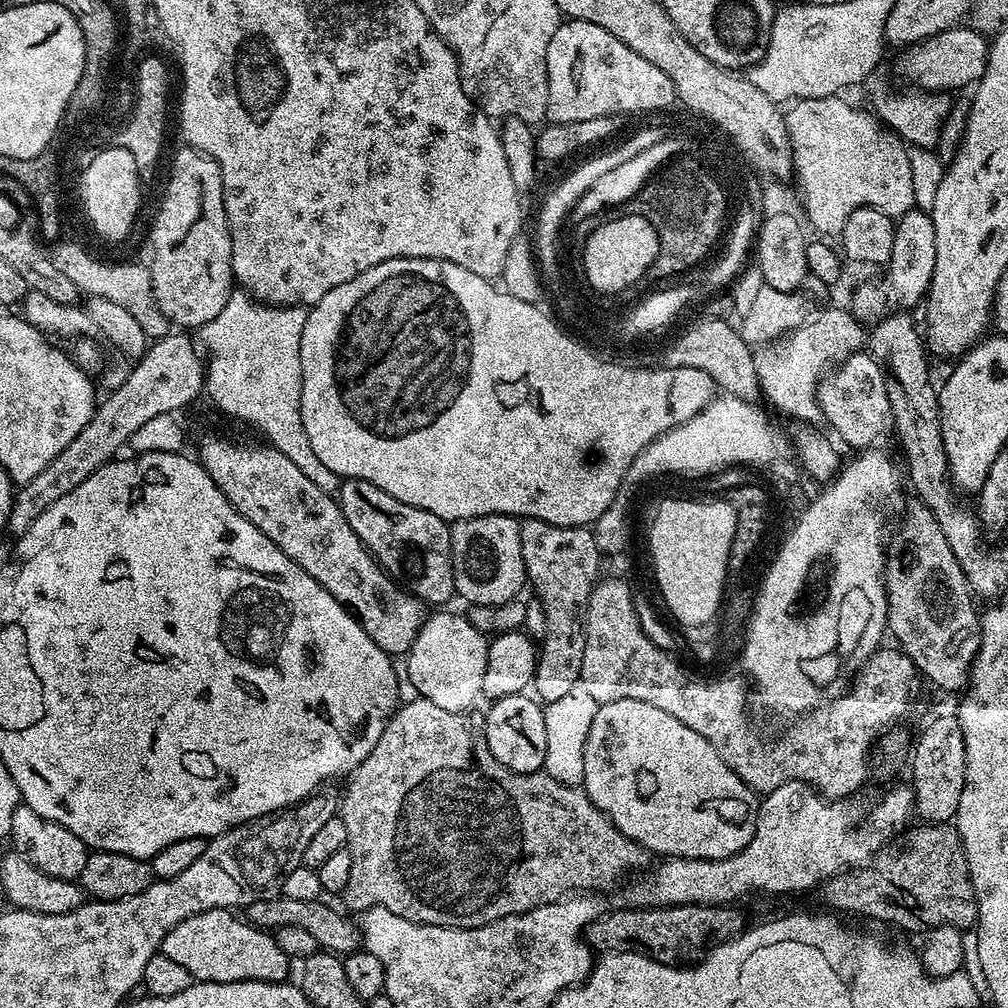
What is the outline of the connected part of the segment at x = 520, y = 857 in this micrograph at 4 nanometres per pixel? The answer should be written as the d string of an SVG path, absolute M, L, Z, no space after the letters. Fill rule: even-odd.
M423 698L401 703L388 719L386 730L382 730L382 738L378 738L374 750L370 750L370 754L366 754L364 761L347 777L348 789L344 792L344 801L339 801L338 815L342 822L346 822L346 847L350 854L350 882L346 882L342 893L345 904L343 907L349 913L359 914L368 908L382 906L390 910L390 914L398 914L398 918L406 918L410 922L455 928L480 928L498 918L529 912L539 904L553 904L577 890L608 888L622 872L628 872L631 868L643 869L649 863L647 860L650 856L646 849L617 830L611 818L598 810L598 806L594 806L583 787L558 782L543 770L518 774L502 766L502 762L498 762L494 754L490 754L483 731L477 725L475 728L468 718L465 713L450 713Z

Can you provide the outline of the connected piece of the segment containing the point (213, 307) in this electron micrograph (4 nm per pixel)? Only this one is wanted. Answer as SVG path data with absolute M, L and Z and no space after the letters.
M181 147L181 152L171 157L164 197L160 209L152 220L152 233L148 240L152 243L152 280L150 276L150 296L155 300L161 317L177 324L180 330L198 330L206 322L222 314L222 306L233 294L232 278L232 235L228 229L228 219L224 209L224 187L222 174L213 160L197 152L195 148Z

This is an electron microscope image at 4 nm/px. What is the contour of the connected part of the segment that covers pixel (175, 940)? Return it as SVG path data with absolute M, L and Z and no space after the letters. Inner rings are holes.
M226 908L206 910L178 922L160 943L160 951L190 970L193 981L206 984L225 984L239 980L261 980L275 984L287 981L290 958L278 946L275 935L263 928L254 928L240 920L235 911Z

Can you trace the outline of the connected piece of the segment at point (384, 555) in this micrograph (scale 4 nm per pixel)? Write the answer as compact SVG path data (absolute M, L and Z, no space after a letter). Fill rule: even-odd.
M341 479L338 503L346 522L350 522L350 530L354 530L354 534L358 534L364 547L380 561L389 573L400 572L399 579L403 581L408 591L413 592L418 599L424 601L425 605L444 606L447 605L444 603L448 599L456 596L452 551L450 550L452 529L449 521L438 518L438 514L430 514L430 510L406 506L406 502L398 502L398 498L390 498L390 494L386 494L386 490L378 490L378 486L365 480Z

